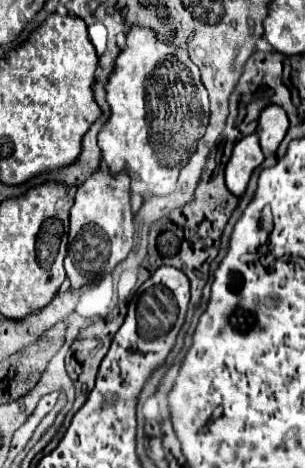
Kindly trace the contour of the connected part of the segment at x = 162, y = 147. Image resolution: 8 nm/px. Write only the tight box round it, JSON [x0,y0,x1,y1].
[98,27,208,199]

